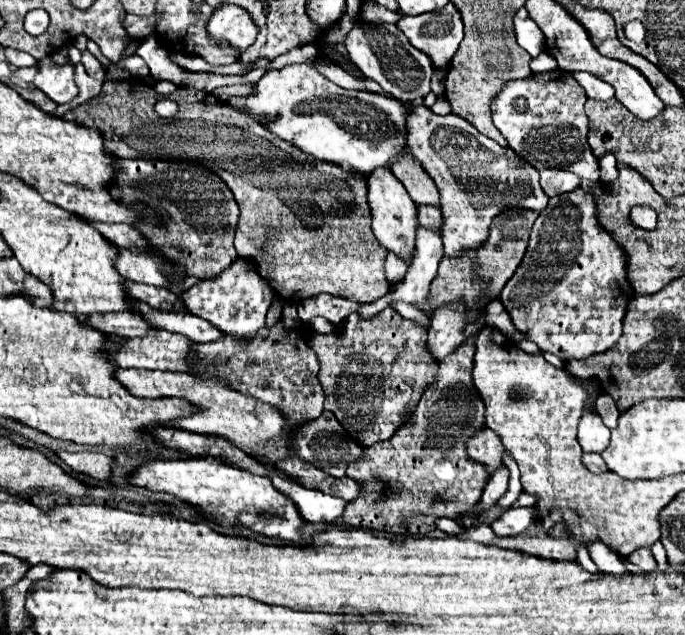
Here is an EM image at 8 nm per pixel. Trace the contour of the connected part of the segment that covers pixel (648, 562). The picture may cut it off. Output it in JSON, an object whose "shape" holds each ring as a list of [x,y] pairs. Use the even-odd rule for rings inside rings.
{"shape":[[[643,547],[643,549],[635,551],[635,553],[631,553],[631,555],[627,557],[627,561],[639,565],[639,567],[641,567],[643,571],[647,571],[647,573],[651,573],[651,571],[657,569],[657,561],[653,559],[653,555],[651,555],[651,551],[649,551],[647,547]]]}

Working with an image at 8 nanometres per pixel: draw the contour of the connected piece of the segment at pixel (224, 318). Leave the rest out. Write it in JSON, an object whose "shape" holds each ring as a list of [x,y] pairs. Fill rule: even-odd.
{"shape":[[[237,259],[231,267],[223,269],[215,279],[197,281],[191,289],[179,295],[179,301],[191,315],[209,321],[213,327],[229,337],[243,337],[251,341],[257,331],[265,325],[265,315],[273,301],[273,289],[247,261]]]}

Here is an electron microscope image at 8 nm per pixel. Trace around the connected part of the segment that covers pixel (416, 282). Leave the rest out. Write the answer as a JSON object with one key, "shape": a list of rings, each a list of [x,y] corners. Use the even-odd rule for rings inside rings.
{"shape":[[[417,225],[417,241],[415,241],[415,257],[411,259],[411,265],[407,269],[407,275],[399,281],[395,289],[391,289],[389,295],[377,299],[375,303],[363,305],[359,309],[359,315],[375,315],[377,311],[383,311],[389,307],[389,303],[401,299],[409,305],[427,303],[429,297],[429,285],[433,277],[437,275],[439,261],[443,257],[443,241],[439,229],[427,229],[423,225]]]}

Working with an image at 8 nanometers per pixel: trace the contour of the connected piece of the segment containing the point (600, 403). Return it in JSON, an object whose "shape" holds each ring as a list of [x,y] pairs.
{"shape":[[[599,395],[599,397],[597,397],[597,411],[599,411],[599,417],[603,419],[603,423],[605,423],[609,429],[615,429],[615,427],[617,427],[619,411],[617,411],[617,407],[615,407],[615,401],[613,401],[609,395]]]}

